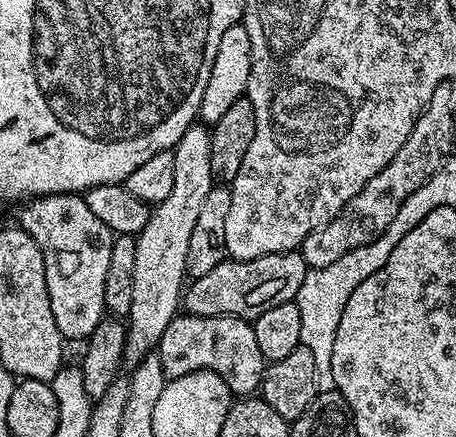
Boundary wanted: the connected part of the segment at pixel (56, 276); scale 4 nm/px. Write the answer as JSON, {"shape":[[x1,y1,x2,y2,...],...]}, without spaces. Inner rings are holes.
{"shape":[[46,194,43,198,30,199,23,208,17,222,37,240,37,248,41,248,53,320,57,320,64,339,86,340,105,317,105,276,109,276,109,256,116,235,93,216,89,204,77,194]]}

